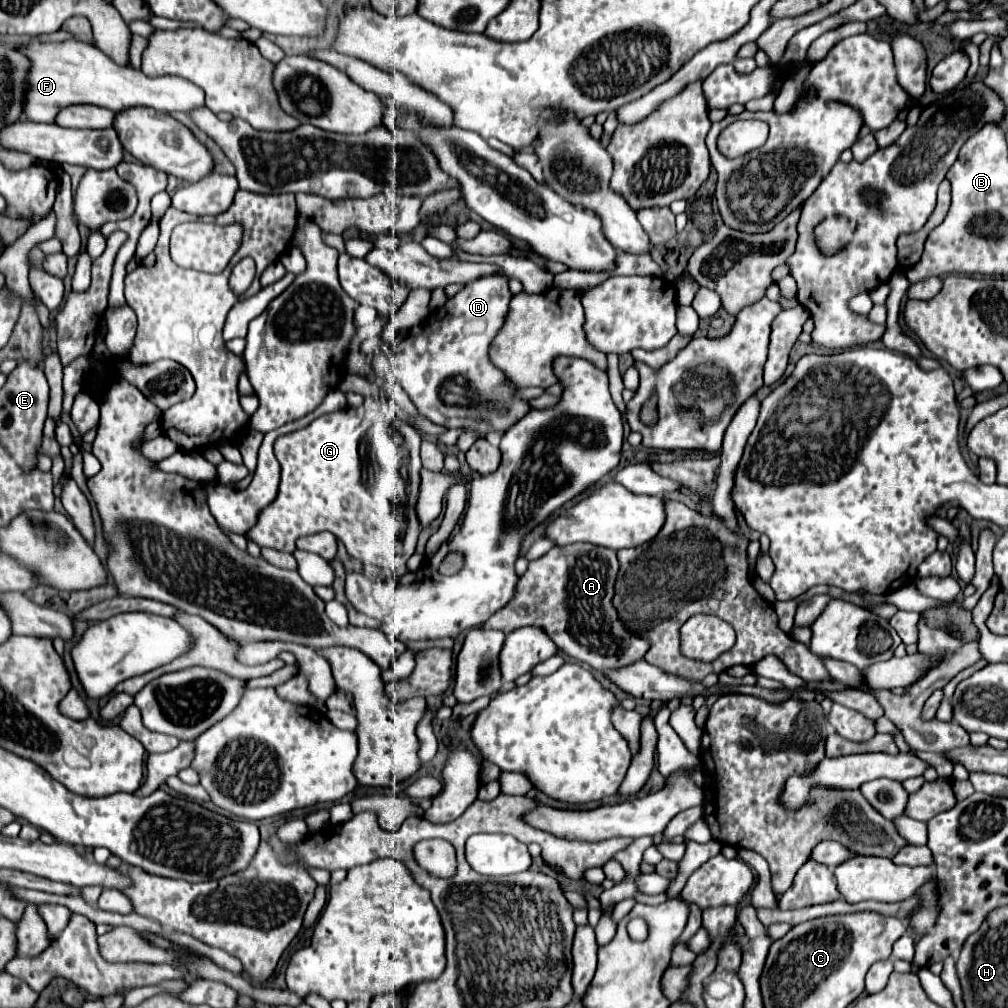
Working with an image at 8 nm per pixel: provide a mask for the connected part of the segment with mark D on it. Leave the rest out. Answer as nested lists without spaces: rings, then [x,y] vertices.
[[[506,275],[482,277],[480,281],[472,281],[458,295],[448,299],[448,303],[442,309],[426,317],[420,329],[408,331],[392,347],[392,373],[400,381],[400,385],[404,387],[404,391],[408,393],[422,417],[448,429],[466,427],[468,431],[480,431],[482,435],[488,435],[494,431],[504,433],[510,425],[514,425],[514,421],[518,421],[530,411],[528,403],[516,397],[516,387],[510,385],[502,377],[502,373],[494,369],[494,365],[490,365],[488,359],[488,343],[494,339],[494,333],[498,333],[498,329],[502,327],[510,299],[512,293],[508,289]]]

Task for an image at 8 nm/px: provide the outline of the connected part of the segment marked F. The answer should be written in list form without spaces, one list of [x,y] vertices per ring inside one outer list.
[[[68,39],[62,43],[24,43],[16,49],[30,61],[30,69],[26,75],[26,95],[22,105],[24,117],[30,121],[52,123],[58,109],[76,103],[106,107],[114,113],[136,105],[154,107],[164,113],[190,113],[190,109],[204,105],[204,93],[198,85],[178,77],[150,79],[138,69],[116,65],[96,45],[80,43],[76,39]]]

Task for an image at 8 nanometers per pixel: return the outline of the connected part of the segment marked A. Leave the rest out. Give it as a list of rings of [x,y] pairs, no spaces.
[[[572,543],[566,547],[552,547],[544,557],[528,563],[526,573],[518,579],[514,597],[508,601],[508,605],[498,609],[498,613],[494,613],[484,627],[502,629],[504,633],[510,633],[518,627],[528,627],[528,625],[540,627],[550,635],[550,639],[558,645],[558,649],[562,649],[566,655],[578,661],[588,663],[596,671],[606,673],[608,669],[620,669],[622,665],[640,661],[650,645],[648,641],[626,631],[622,621],[618,621],[616,609],[612,607],[616,575],[618,575],[618,559],[616,559],[616,551],[612,549],[590,545],[590,543]]]

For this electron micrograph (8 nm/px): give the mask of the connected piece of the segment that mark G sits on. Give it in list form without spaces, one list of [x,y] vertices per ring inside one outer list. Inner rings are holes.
[[[366,397],[360,407],[346,407],[342,411],[326,413],[318,417],[314,423],[308,427],[282,435],[274,443],[274,453],[282,465],[282,481],[280,481],[280,491],[278,497],[264,507],[258,513],[256,525],[246,533],[248,541],[254,541],[258,547],[270,547],[276,551],[292,553],[296,547],[296,539],[304,535],[314,535],[322,531],[334,533],[348,549],[348,553],[366,563],[374,565],[380,569],[390,571],[394,577],[404,577],[408,573],[406,561],[414,553],[416,539],[420,533],[420,523],[414,515],[414,501],[418,495],[418,473],[420,473],[420,435],[414,427],[410,427],[404,421],[398,421],[396,415],[392,413],[392,401],[388,397]],[[388,429],[388,469],[384,465],[384,447],[372,447],[374,443],[364,443],[366,439],[372,439],[368,435],[374,435],[372,431],[386,431]],[[416,459],[416,471],[408,467],[408,477],[410,477],[410,501],[406,507],[406,531],[402,531],[400,537],[400,523],[396,519],[396,497],[398,497],[398,483],[400,483],[400,465],[402,461],[414,461]]]

